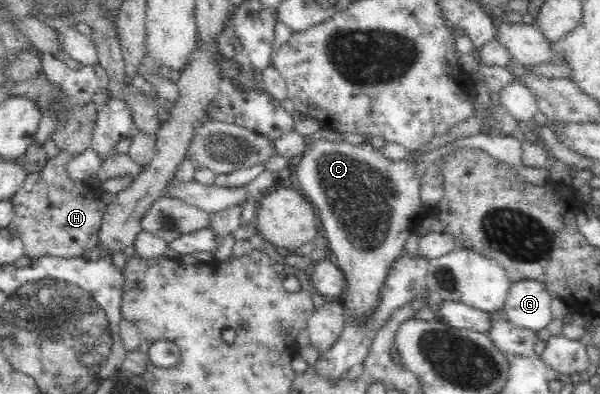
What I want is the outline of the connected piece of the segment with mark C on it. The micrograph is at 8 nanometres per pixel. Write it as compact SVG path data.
M313 138L301 156L297 174L305 198L314 206L320 223L321 233L327 237L328 253L344 274L347 285L345 306L352 311L354 321L365 323L371 319L373 309L381 303L379 291L391 267L401 255L405 240L413 234L422 222L429 222L434 213L420 201L421 181L414 175L416 169L407 161L390 161L380 150L372 147L369 140L361 145L351 145L345 141L331 142Z

